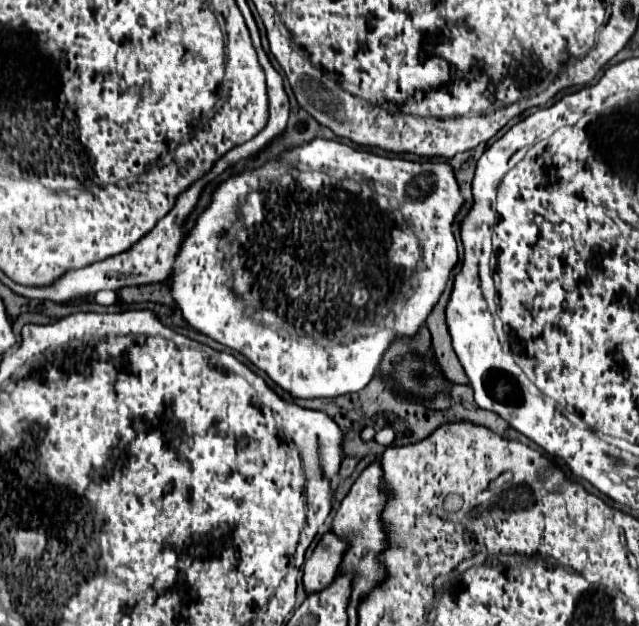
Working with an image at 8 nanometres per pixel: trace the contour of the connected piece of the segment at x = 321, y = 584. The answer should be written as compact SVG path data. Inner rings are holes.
M326 533L316 549L312 551L310 559L304 563L302 585L306 593L316 593L328 587L332 579L336 579L336 571L340 565L340 557L344 555L346 543L338 539L334 533Z

